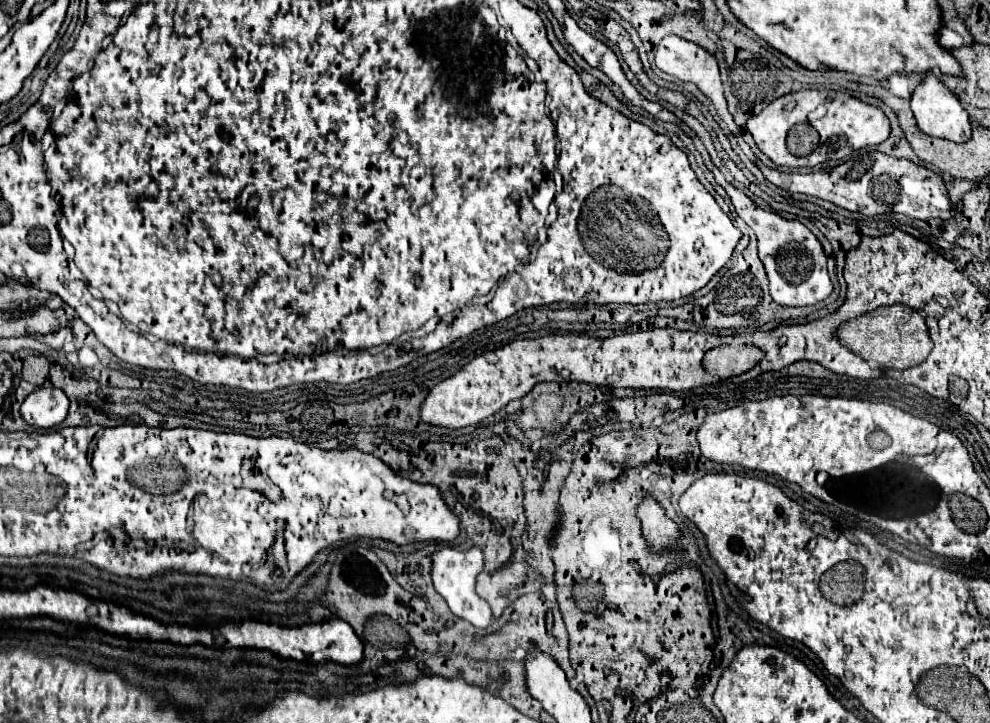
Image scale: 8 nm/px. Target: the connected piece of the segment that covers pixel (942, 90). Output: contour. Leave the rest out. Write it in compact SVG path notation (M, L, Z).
M935 74L923 76L923 82L915 88L915 92L911 96L911 110L913 110L913 116L917 120L919 130L925 132L927 136L951 140L951 142L957 142L957 144L963 144L971 138L969 114L965 112L963 106L959 106L959 100L937 80Z

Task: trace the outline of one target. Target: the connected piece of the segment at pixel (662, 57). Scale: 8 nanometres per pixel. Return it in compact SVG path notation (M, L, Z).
M667 36L667 38L661 40L661 44L659 44L657 52L655 52L655 66L657 66L661 72L665 72L665 74L671 74L671 76L675 76L675 78L679 78L679 80L683 80L683 82L695 84L695 86L713 102L713 106L717 108L717 114L719 114L721 120L731 128L731 132L733 132L735 136L739 136L739 128L735 126L733 116L727 118L729 112L727 112L727 102L725 102L725 96L723 96L723 86L721 86L719 66L717 66L715 56L711 56L705 48L701 48L701 46L693 44L693 42L687 42L687 40L683 40L683 38L679 38L679 36Z

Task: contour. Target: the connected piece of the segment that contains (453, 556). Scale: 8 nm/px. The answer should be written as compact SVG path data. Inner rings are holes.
M445 546L443 550L439 550L431 556L431 578L433 578L435 590L447 600L453 614L471 616L471 624L477 626L477 628L487 628L493 620L489 604L483 598L479 598L477 592L475 592L477 575L484 568L483 556L481 548L477 548L477 546L471 546L465 552L459 552L459 550L453 550L453 548Z

